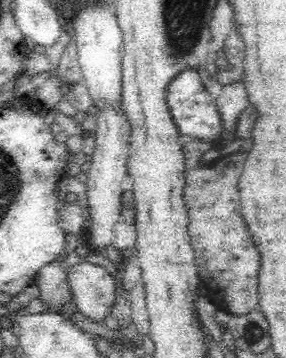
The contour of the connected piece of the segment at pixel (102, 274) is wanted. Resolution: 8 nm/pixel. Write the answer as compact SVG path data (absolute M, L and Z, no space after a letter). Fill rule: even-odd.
M86 262L65 270L78 310L92 323L104 323L115 309L117 283L114 277L104 267Z

